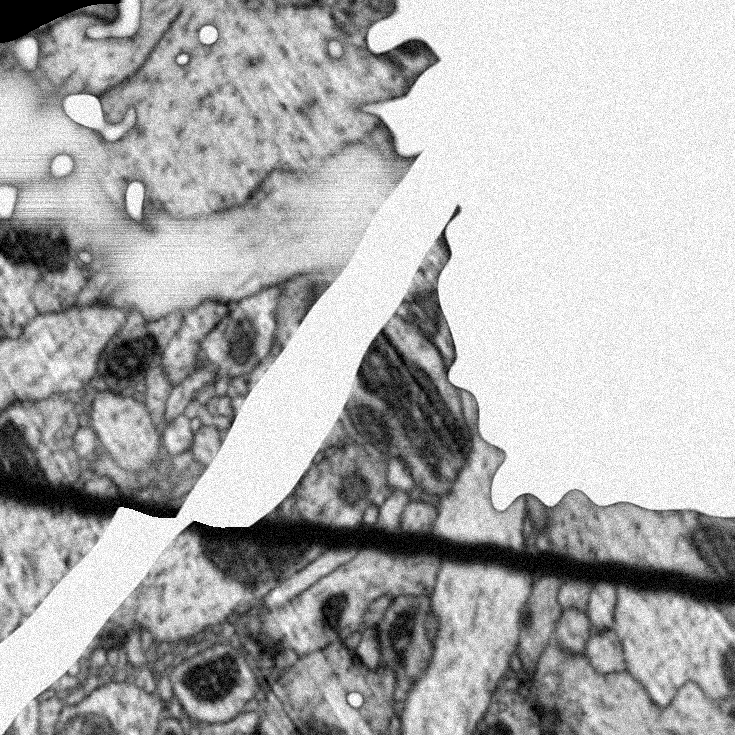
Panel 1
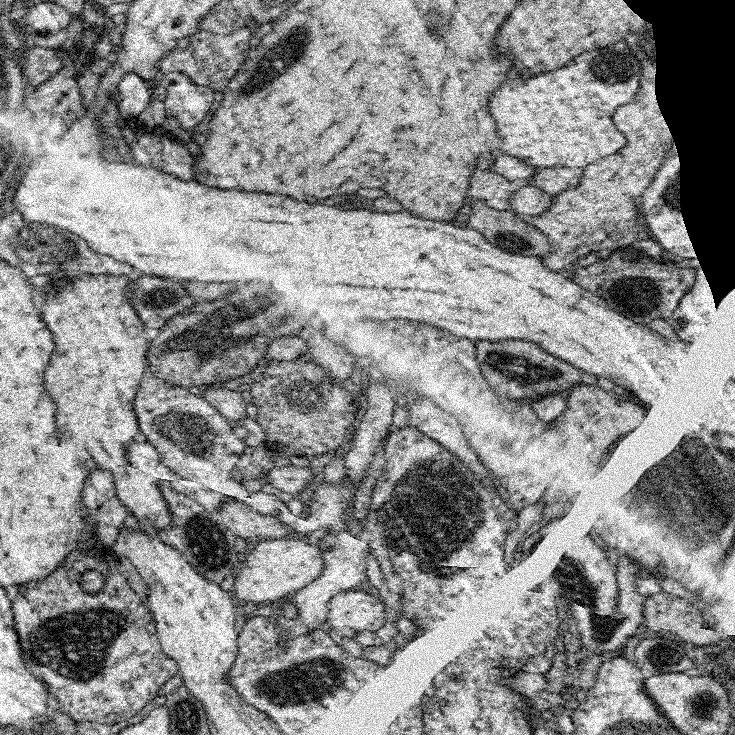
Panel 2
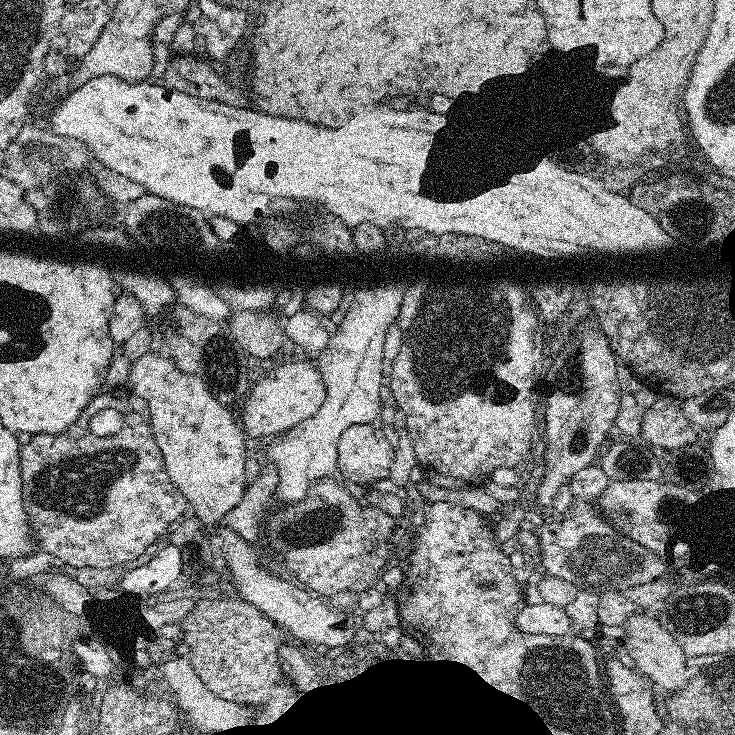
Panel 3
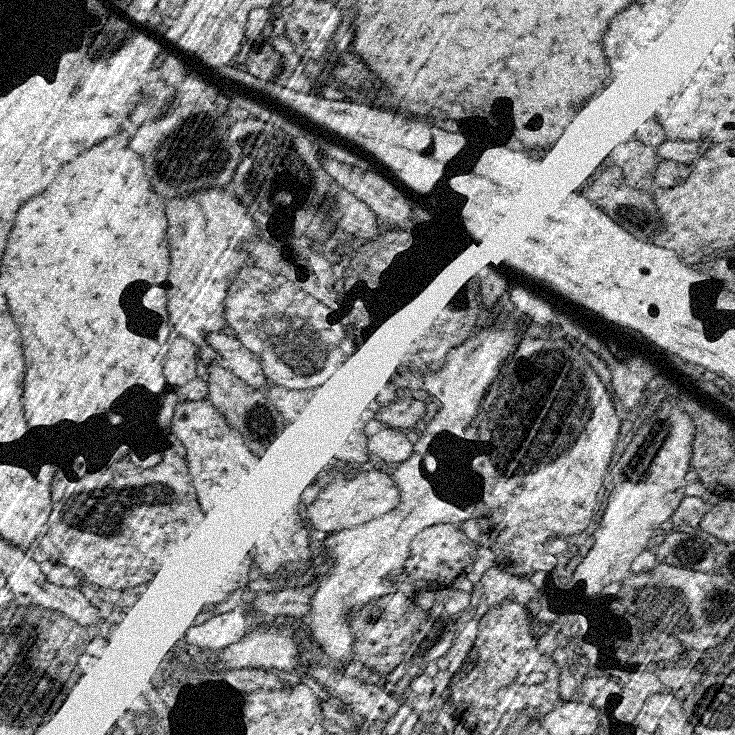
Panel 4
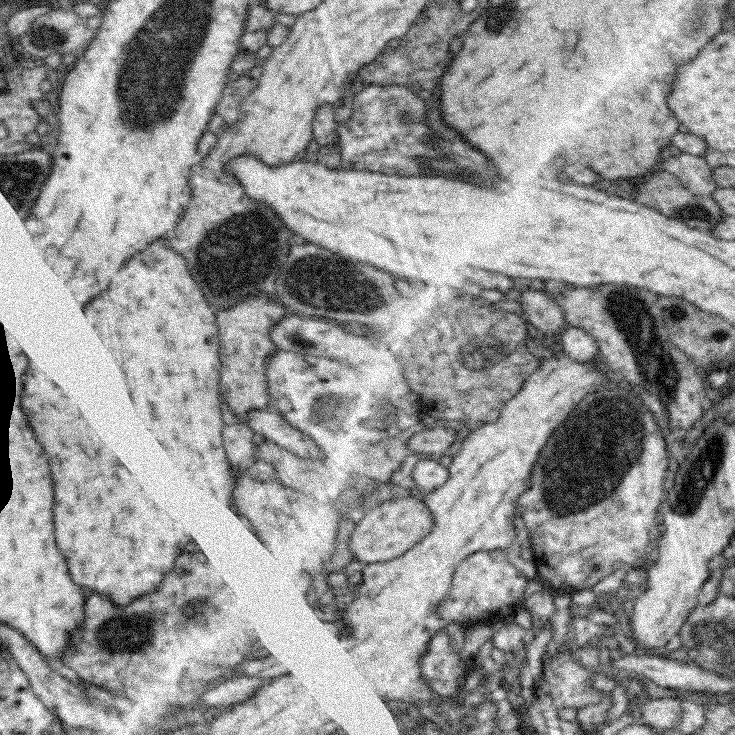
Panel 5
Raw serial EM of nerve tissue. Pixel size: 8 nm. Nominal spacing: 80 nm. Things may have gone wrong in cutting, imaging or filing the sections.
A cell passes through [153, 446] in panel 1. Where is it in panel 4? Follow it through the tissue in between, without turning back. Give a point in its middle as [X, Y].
[342, 505]

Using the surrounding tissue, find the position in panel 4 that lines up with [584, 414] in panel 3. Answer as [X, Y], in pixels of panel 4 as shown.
[646, 506]

